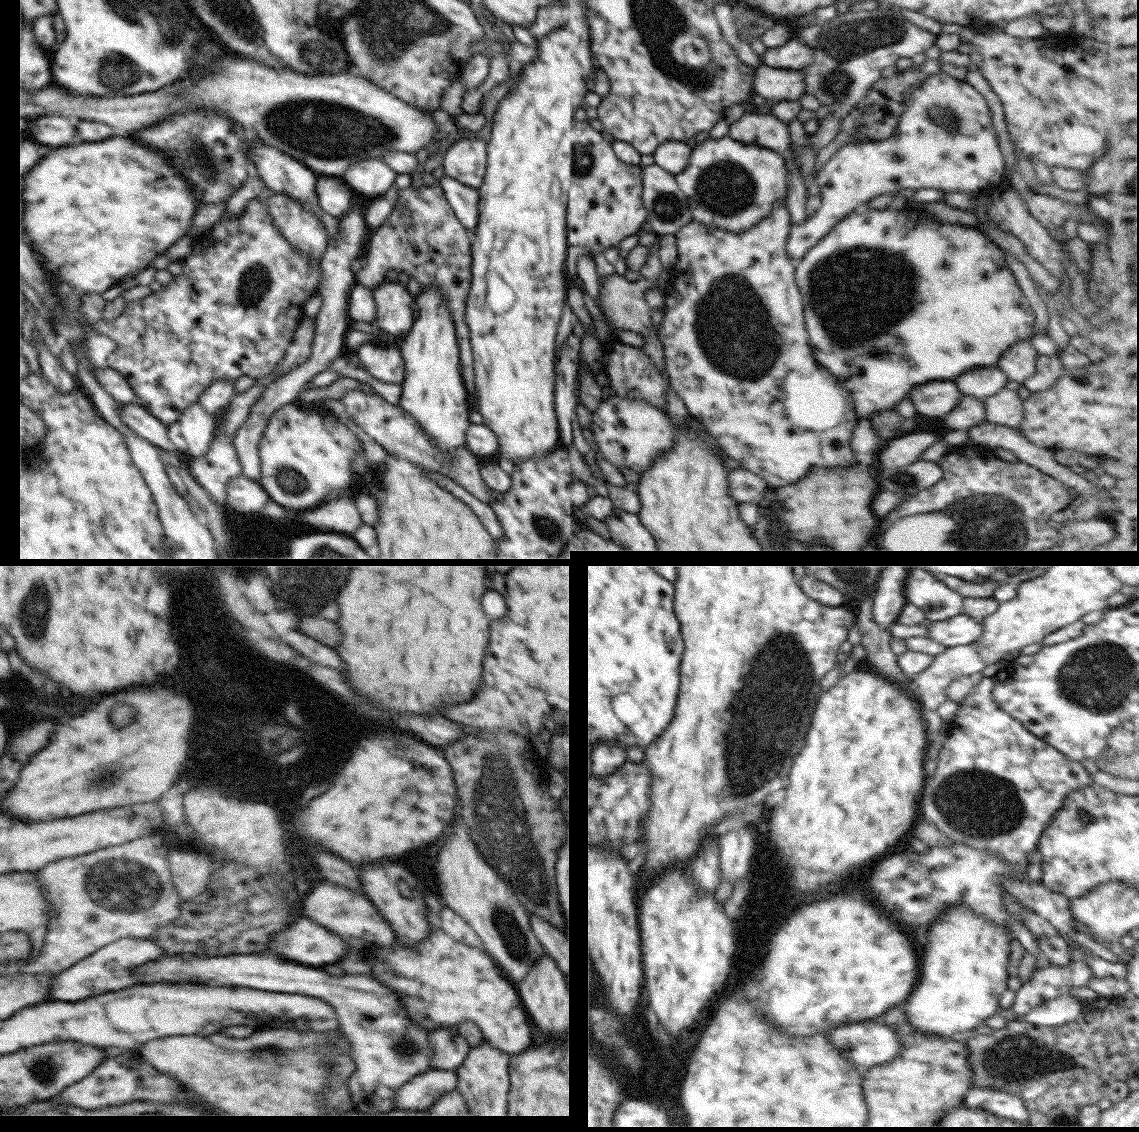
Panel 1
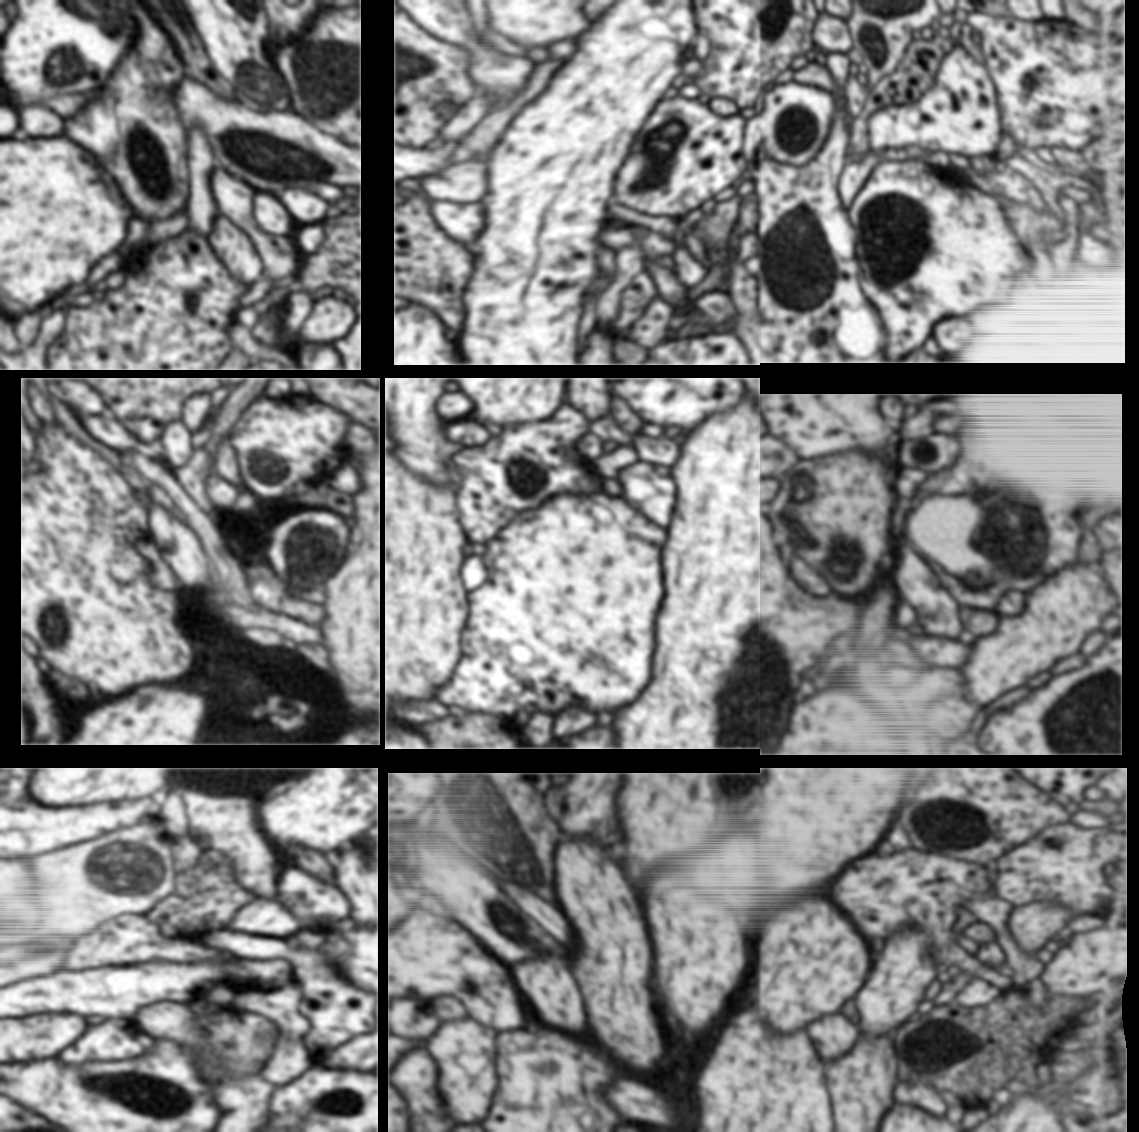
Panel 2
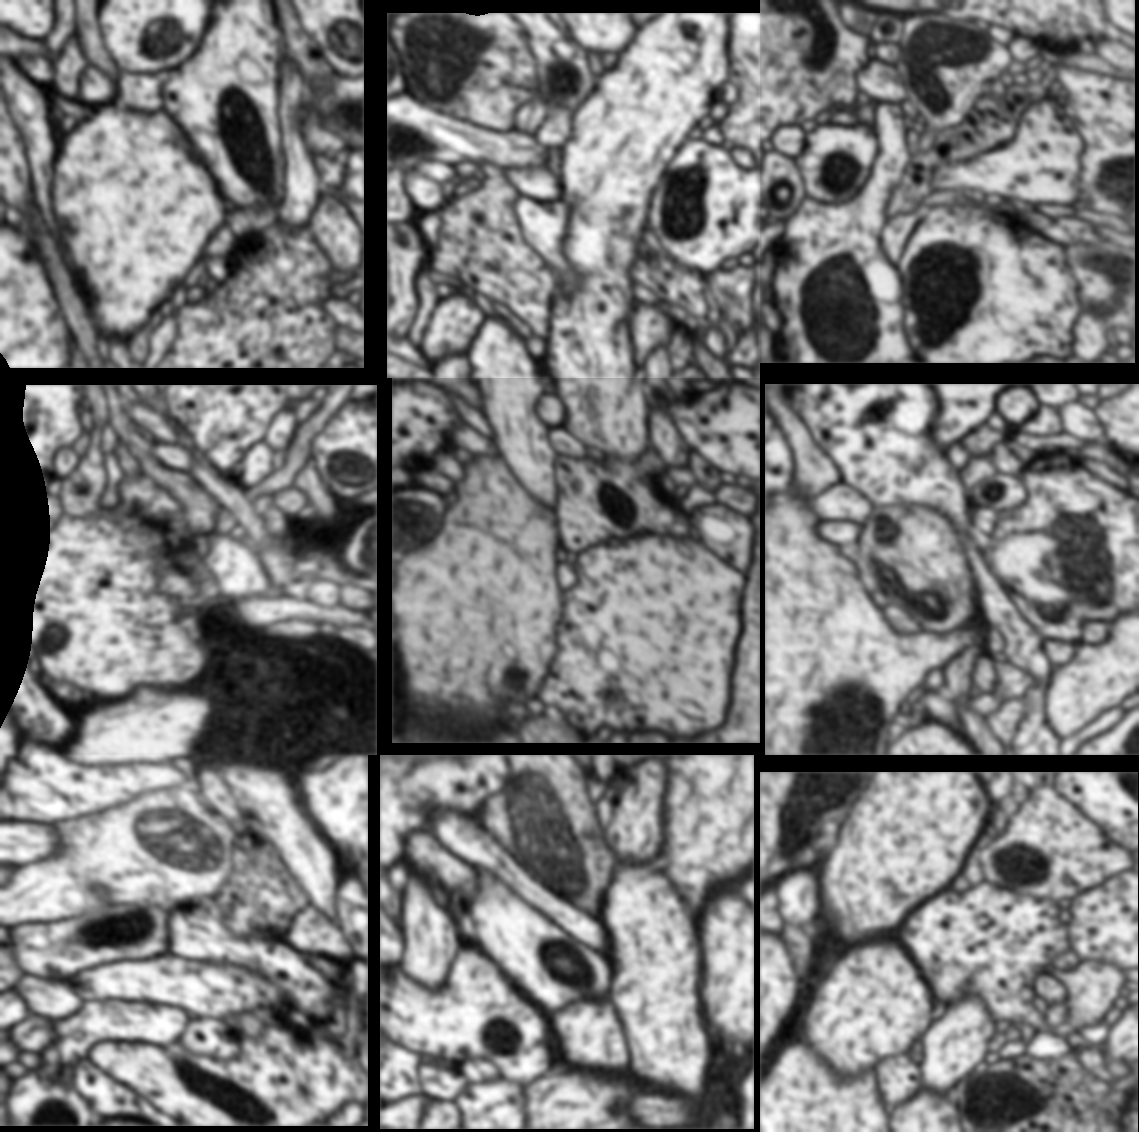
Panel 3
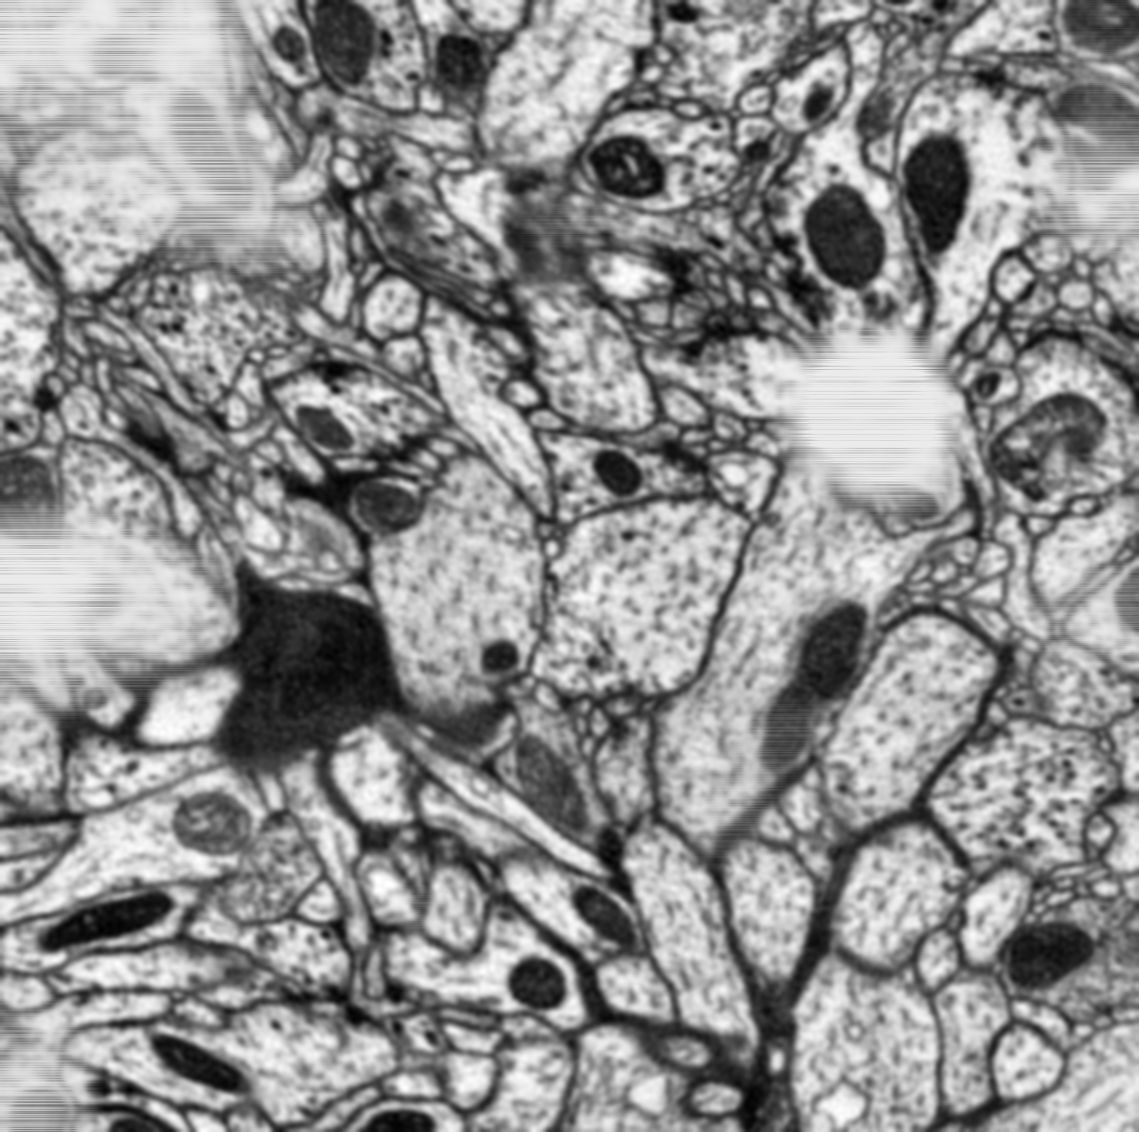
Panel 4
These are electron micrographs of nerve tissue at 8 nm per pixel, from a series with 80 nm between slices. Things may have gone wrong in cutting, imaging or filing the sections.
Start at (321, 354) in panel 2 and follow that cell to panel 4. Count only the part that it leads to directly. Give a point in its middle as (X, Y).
(402, 356)

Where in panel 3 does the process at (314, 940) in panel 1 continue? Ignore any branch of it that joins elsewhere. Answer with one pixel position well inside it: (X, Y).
(311, 932)

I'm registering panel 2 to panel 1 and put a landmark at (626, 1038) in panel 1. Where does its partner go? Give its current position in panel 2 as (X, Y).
(636, 1017)

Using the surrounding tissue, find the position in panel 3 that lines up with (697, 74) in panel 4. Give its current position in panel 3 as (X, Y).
(757, 122)

